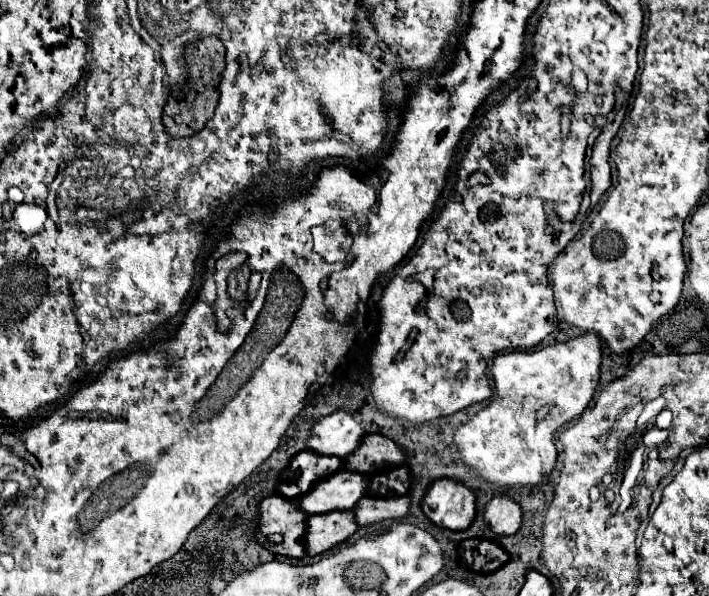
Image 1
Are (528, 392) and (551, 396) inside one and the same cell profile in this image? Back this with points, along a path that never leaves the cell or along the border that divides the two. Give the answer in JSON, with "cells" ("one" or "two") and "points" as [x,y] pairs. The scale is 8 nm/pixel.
{"cells":"one","points":[[540,394]]}

